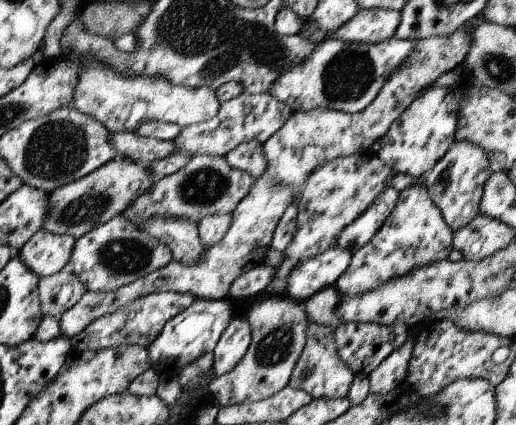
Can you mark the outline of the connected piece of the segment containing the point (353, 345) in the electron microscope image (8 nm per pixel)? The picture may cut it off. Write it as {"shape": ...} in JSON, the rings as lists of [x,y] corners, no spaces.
{"shape":[[[348,322],[337,327],[334,332],[337,352],[341,360],[355,373],[367,377],[368,374],[397,350],[409,337],[409,326],[380,325],[379,323]]]}

